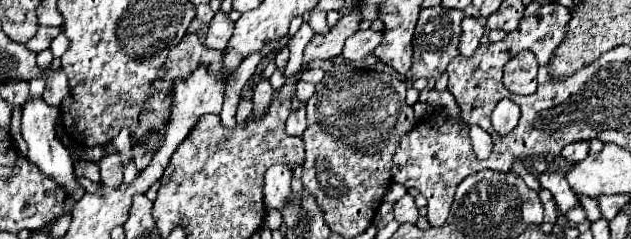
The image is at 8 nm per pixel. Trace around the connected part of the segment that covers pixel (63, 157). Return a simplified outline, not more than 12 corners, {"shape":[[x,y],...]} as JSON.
{"shape":[[42,98],[22,108],[26,158],[66,190],[86,194],[64,144],[56,138],[60,108]]}

